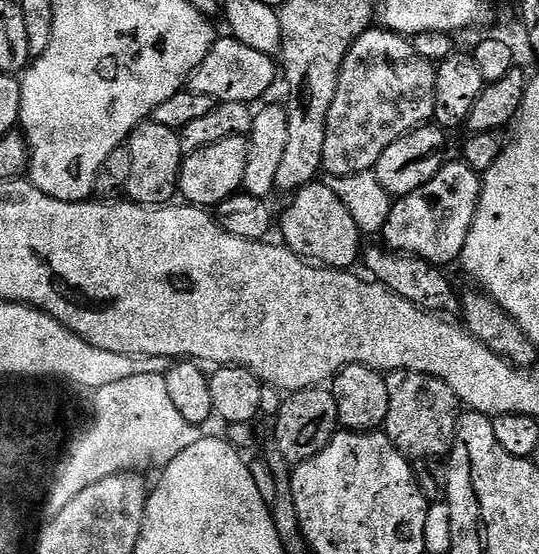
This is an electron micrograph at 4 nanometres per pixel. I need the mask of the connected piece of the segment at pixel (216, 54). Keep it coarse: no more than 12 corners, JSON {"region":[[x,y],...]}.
{"region":[[216,39],[187,88],[254,105],[275,84],[270,55]]}

